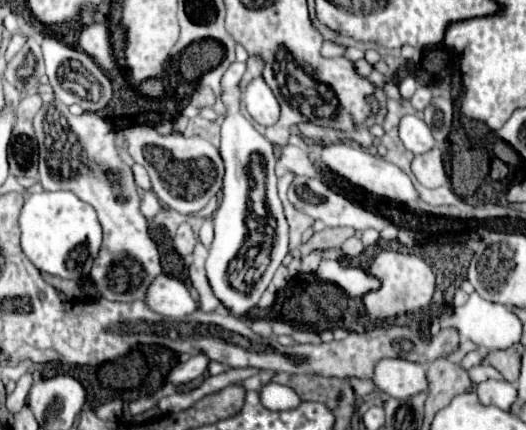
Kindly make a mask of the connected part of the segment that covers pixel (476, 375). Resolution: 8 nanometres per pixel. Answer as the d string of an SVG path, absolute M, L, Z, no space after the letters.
M477 365L477 367L471 367L469 369L469 377L473 383L483 383L487 379L503 379L503 375L491 367L491 365Z

